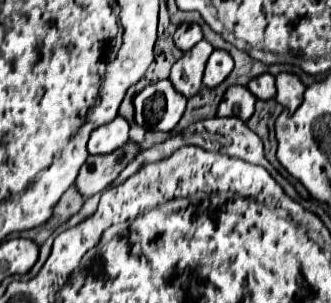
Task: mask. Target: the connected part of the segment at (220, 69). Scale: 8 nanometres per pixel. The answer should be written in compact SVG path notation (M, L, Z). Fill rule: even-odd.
M213 51L211 59L205 67L203 85L205 87L217 87L227 79L227 75L233 71L233 59L225 51Z

